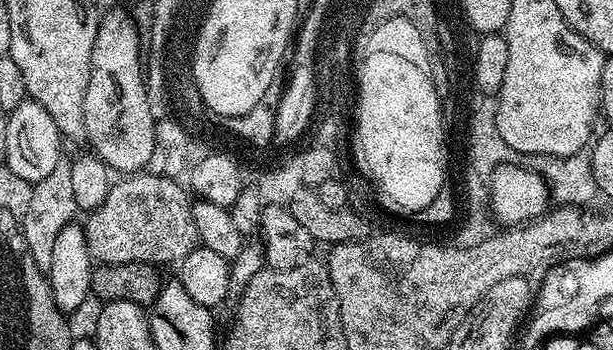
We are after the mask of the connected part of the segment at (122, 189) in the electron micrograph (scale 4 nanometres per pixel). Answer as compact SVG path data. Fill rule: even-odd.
M148 172L117 180L106 199L87 214L88 221L83 222L84 234L88 251L97 262L106 265L146 263L160 267L163 261L183 261L187 253L197 248L192 201L186 189L184 194L179 180L156 173L155 177Z

